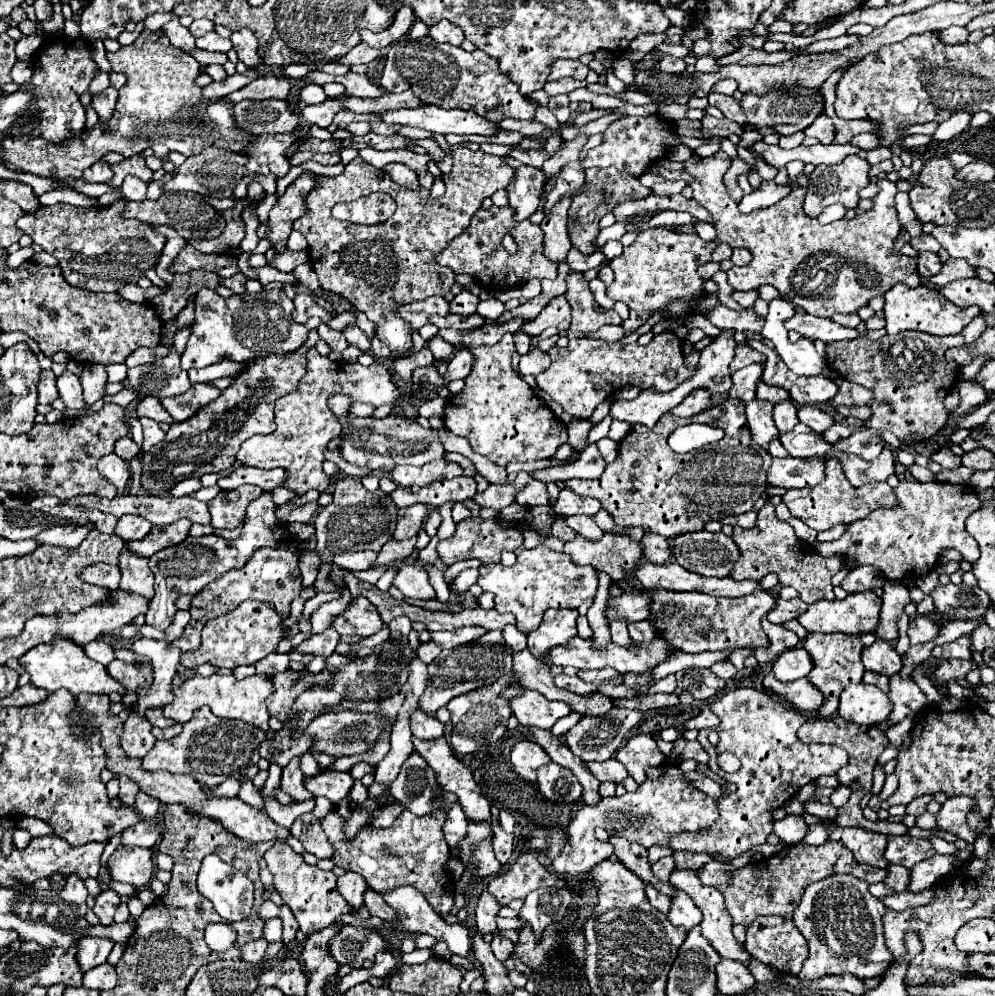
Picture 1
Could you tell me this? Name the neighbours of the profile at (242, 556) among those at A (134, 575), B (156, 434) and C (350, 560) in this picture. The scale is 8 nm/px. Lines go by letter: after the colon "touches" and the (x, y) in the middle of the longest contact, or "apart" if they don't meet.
A: touches (153, 576)
B: apart
C: apart

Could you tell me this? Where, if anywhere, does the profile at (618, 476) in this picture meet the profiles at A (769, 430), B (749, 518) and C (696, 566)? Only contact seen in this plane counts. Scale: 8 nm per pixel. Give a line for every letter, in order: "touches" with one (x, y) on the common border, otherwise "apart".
A: touches (749, 427)
B: touches (735, 514)
C: touches (686, 532)

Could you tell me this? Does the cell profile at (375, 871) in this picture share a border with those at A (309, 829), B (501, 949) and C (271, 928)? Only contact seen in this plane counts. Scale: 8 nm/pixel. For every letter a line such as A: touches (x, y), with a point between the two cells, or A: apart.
A: touches (327, 838)
B: apart
C: apart

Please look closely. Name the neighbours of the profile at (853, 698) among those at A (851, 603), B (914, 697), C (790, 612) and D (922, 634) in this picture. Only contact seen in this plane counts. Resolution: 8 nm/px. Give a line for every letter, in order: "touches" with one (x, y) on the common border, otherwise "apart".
A: apart
B: touches (892, 706)
C: apart
D: apart

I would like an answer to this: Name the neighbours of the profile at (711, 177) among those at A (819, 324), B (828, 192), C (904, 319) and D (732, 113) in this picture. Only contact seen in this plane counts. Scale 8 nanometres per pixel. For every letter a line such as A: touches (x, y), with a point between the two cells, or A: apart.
A: touches (818, 316)
B: touches (804, 200)
C: touches (905, 284)
D: apart

